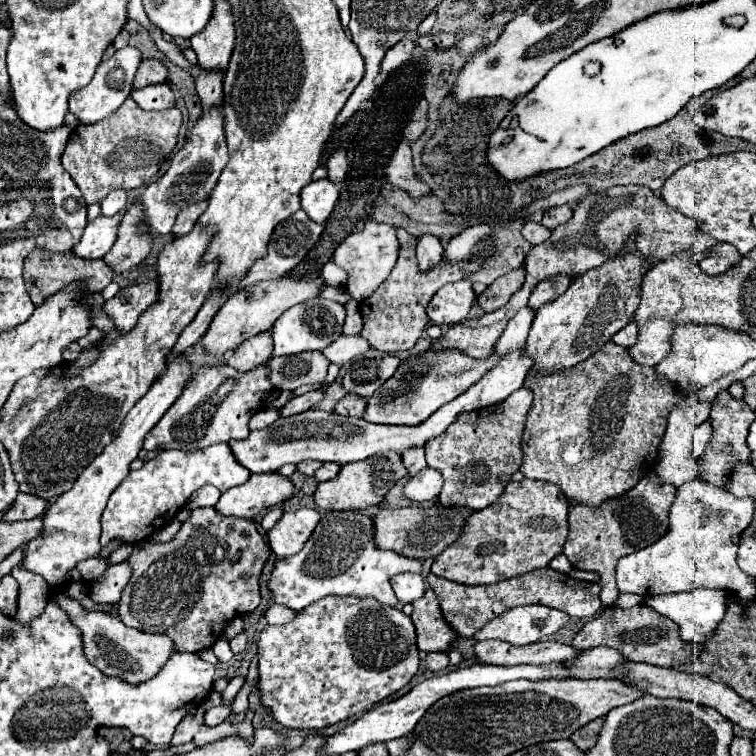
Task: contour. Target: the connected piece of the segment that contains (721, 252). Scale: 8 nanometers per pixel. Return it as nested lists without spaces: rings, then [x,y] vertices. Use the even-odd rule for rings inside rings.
[[[717,244],[717,248],[713,248],[713,252],[709,252],[709,256],[701,262],[701,270],[707,276],[715,276],[715,274],[729,270],[739,260],[741,260],[741,256],[739,256],[737,248],[733,248],[731,244]]]

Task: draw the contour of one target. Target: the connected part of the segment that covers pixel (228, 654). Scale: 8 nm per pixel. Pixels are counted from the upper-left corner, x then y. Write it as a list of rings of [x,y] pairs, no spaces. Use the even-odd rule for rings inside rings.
[[[215,642],[215,646],[213,646],[213,652],[215,652],[215,656],[221,660],[221,662],[229,662],[235,654],[233,654],[233,650],[231,650],[231,646],[227,644],[227,642]]]

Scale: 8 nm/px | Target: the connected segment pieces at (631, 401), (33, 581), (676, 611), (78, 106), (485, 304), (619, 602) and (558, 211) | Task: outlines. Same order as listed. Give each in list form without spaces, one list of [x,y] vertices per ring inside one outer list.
[[[607,342],[585,362],[547,376],[529,372],[525,388],[533,390],[533,406],[527,416],[523,434],[523,464],[525,478],[557,484],[571,504],[599,508],[605,500],[629,492],[655,466],[655,454],[667,428],[669,412],[683,402],[683,396],[671,384],[655,376],[653,368],[631,360],[627,348]]]
[[[17,564],[11,570],[11,576],[19,582],[19,604],[15,620],[21,624],[29,624],[35,618],[39,618],[47,606],[49,584],[41,576],[27,572],[23,564]]]
[[[691,590],[683,594],[665,594],[665,596],[649,596],[645,598],[645,604],[657,610],[659,614],[671,618],[675,624],[679,624],[681,640],[685,644],[699,644],[701,648],[707,646],[709,638],[715,636],[717,624],[723,620],[727,612],[727,602],[731,596],[727,596],[725,590]]]
[[[133,46],[121,48],[109,60],[99,64],[93,80],[87,86],[75,90],[69,96],[69,110],[79,118],[81,124],[95,124],[95,122],[99,122],[99,120],[103,120],[109,114],[119,110],[123,100],[129,98],[129,94],[131,94],[133,78],[135,78],[135,72],[137,72],[141,60],[143,58],[141,58],[141,52],[137,48],[133,48]]]
[[[521,266],[517,272],[501,276],[491,286],[487,286],[487,290],[477,298],[477,304],[487,314],[495,312],[509,302],[509,298],[523,286],[523,282],[525,282],[525,270]]]
[[[619,594],[619,596],[617,596],[617,600],[613,602],[613,606],[617,606],[617,608],[631,608],[631,606],[635,606],[635,604],[639,604],[639,602],[643,602],[643,598],[641,598],[641,596]]]
[[[557,206],[557,208],[551,208],[551,210],[547,210],[547,212],[543,214],[541,224],[543,224],[545,228],[553,230],[553,228],[557,228],[559,224],[567,222],[567,220],[571,218],[571,212],[573,212],[571,206]]]

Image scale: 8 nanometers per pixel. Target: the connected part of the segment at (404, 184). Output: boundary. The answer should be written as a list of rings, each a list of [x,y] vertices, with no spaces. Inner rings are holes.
[[[399,142],[389,166],[387,166],[387,180],[413,196],[413,200],[419,200],[423,196],[431,194],[431,188],[423,182],[417,180],[417,174],[413,170],[413,160],[411,160],[411,148],[403,142]]]

